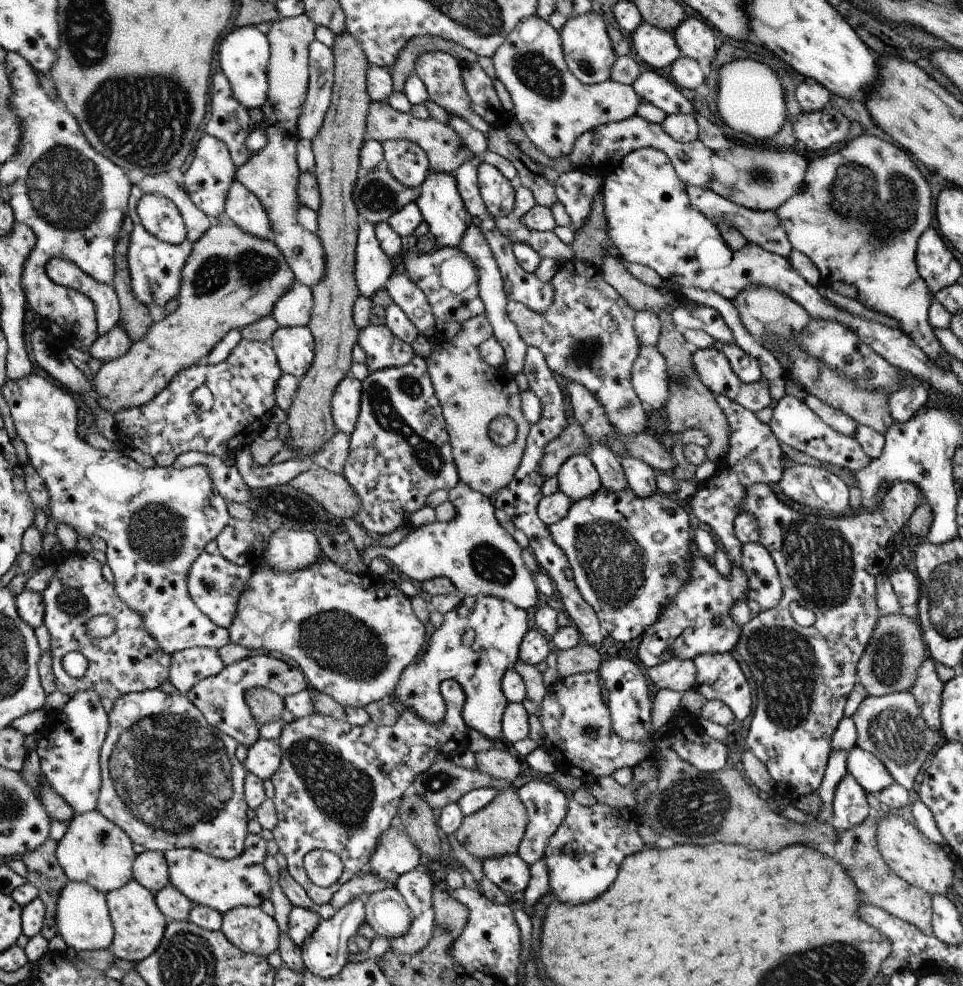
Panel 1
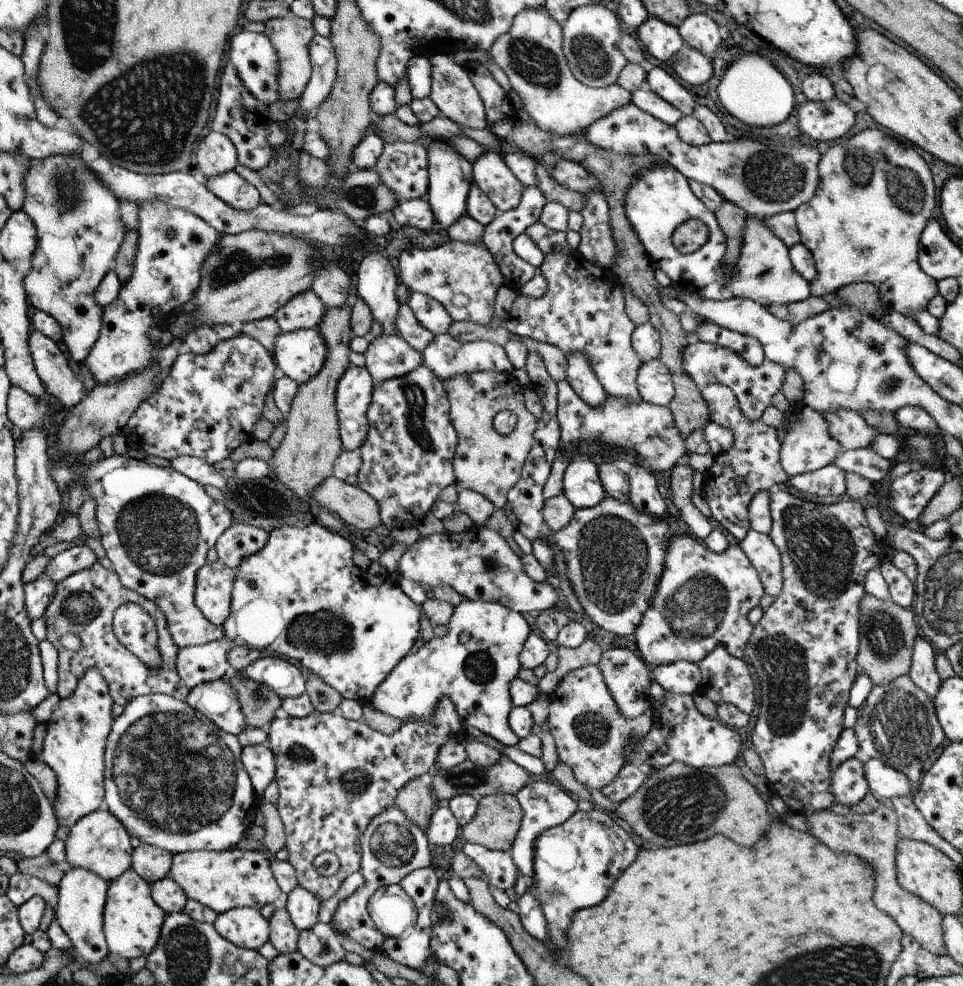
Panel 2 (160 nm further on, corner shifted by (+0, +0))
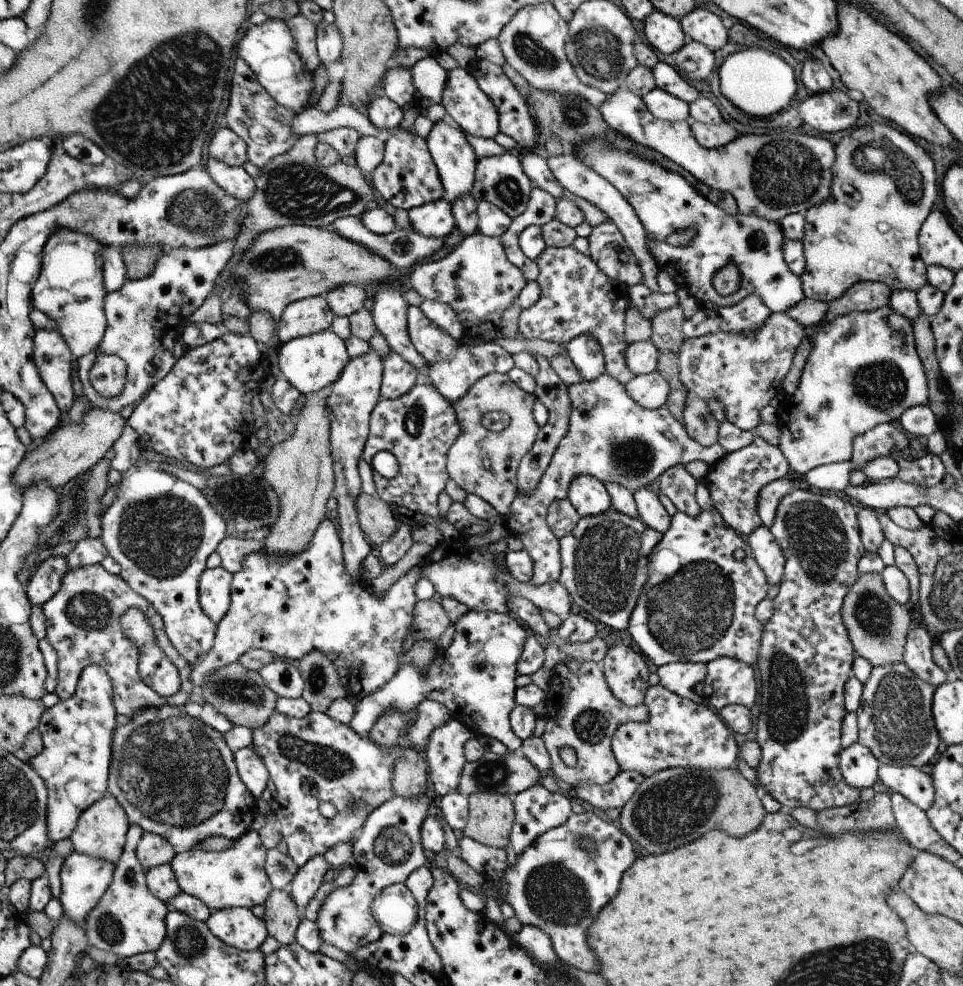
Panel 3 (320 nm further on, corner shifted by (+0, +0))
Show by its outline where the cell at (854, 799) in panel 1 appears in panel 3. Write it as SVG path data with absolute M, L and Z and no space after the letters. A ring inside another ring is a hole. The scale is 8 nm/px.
M860 741L850 743L850 746L841 749L839 754L839 767L840 772L842 773L843 779L854 788L863 788L879 786L879 769L880 762L872 754L872 751L864 746Z

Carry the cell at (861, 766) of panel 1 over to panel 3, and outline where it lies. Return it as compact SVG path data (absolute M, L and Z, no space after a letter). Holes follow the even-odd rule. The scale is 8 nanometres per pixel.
M880 764L879 787L905 796L912 804L926 812L934 802L935 790L932 775L915 766Z

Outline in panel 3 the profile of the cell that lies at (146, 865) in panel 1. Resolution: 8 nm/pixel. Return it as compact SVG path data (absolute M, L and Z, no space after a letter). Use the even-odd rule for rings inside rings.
M161 829L143 831L137 844L137 857L146 868L169 863L176 854L170 841L161 833Z

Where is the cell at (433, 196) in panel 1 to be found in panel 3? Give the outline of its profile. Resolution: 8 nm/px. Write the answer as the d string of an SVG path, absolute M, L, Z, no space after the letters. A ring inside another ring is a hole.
M446 118L433 123L432 130L425 136L428 140L429 151L432 153L433 161L437 165L442 184L445 187L444 199L448 200L450 204L454 204L464 195L471 194L480 158L473 145L470 144L466 133Z

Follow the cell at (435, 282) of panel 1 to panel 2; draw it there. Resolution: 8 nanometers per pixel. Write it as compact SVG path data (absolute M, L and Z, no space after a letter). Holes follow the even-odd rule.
M450 241L428 250L413 248L408 252L403 249L398 258L398 268L400 280L412 293L422 293L435 298L446 307L453 321L469 321L486 327L495 316L494 300L498 288L505 285L508 279L501 273L496 258L482 242L470 244Z

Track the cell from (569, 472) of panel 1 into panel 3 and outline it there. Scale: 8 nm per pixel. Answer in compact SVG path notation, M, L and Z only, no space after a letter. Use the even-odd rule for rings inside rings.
M577 476L567 498L581 517L601 515L610 510L609 491L601 480L593 476Z

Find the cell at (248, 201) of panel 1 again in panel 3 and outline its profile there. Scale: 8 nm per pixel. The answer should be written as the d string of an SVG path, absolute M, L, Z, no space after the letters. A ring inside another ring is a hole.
M210 157L207 163L210 176L217 181L227 193L243 201L249 201L257 190L255 178L250 177L244 167L230 167L219 161L217 158Z

